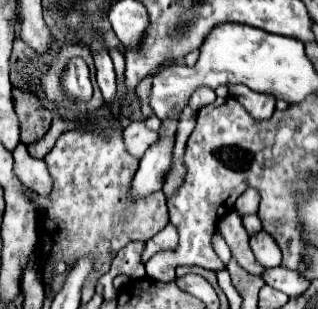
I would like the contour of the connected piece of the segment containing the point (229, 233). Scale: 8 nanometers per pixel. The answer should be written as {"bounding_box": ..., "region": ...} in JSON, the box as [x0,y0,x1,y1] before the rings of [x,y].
{"bounding_box":[220,210,264,276],"region":[[[236,210],[228,212],[222,220],[220,220],[220,234],[222,238],[226,240],[226,244],[230,246],[230,252],[234,256],[234,260],[244,268],[248,270],[250,274],[256,274],[260,276],[264,272],[264,268],[256,262],[252,250],[250,250],[250,244],[248,244],[248,234],[242,226],[242,218],[240,214],[236,214]]]}

